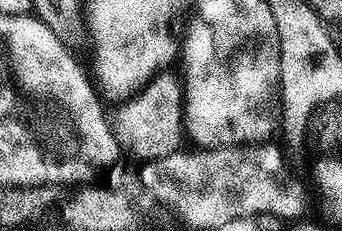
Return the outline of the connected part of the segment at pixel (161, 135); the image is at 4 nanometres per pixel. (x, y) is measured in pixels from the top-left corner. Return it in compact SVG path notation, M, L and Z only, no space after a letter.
M166 69L142 84L137 93L117 104L112 130L119 144L127 147L139 161L155 161L179 150L184 142L183 80Z

